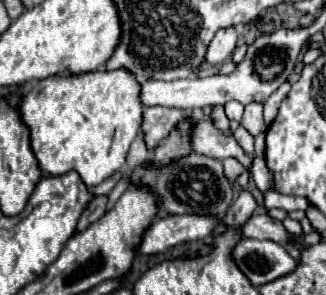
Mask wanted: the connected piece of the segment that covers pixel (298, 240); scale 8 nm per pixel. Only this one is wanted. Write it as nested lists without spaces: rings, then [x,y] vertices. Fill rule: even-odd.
[[[261,214],[259,218],[249,218],[243,226],[243,238],[257,238],[257,240],[273,240],[279,244],[293,244],[299,250],[309,248],[309,244],[305,244],[303,234],[293,236],[291,232],[285,230],[283,222],[273,220],[269,214]]]

